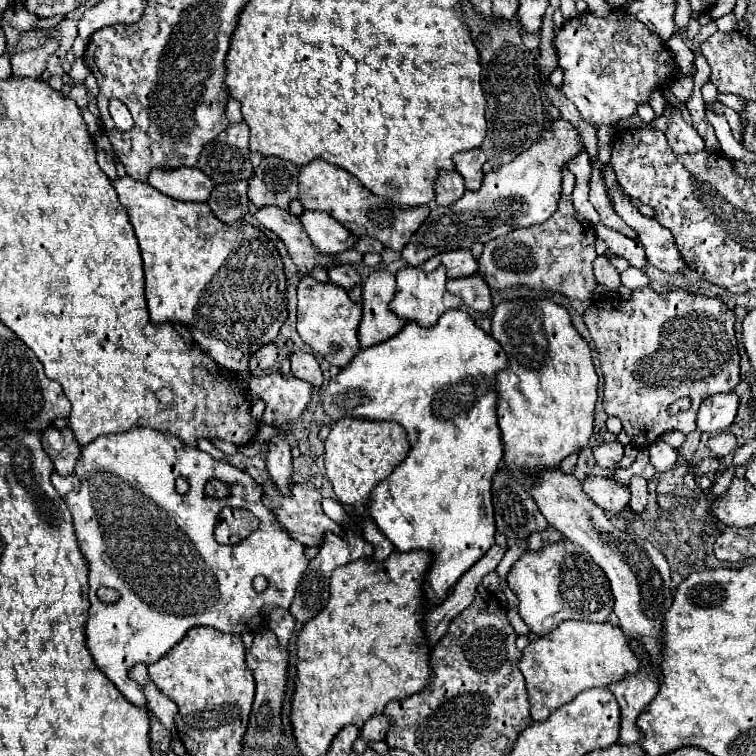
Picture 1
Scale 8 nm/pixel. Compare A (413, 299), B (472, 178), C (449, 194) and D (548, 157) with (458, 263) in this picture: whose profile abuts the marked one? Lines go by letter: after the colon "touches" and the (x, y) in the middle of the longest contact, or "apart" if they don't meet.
A: touches (435, 268)
B: apart
C: apart
D: touches (445, 252)

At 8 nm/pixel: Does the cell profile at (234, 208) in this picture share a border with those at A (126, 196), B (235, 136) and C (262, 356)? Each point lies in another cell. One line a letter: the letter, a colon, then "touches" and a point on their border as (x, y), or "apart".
A: touches (219, 218)
B: touches (232, 181)
C: apart

